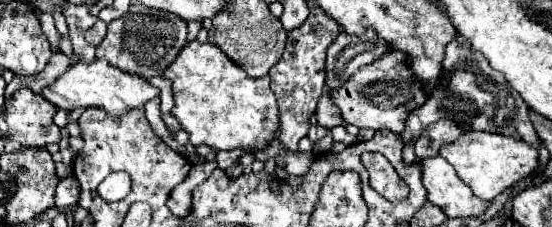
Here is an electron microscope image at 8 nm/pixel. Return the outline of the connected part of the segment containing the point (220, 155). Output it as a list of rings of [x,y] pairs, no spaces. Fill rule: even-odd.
[[[235,149],[231,151],[217,151],[217,165],[219,165],[219,169],[227,169],[227,167],[231,167],[238,163],[242,153],[245,151],[241,151],[240,149]]]

